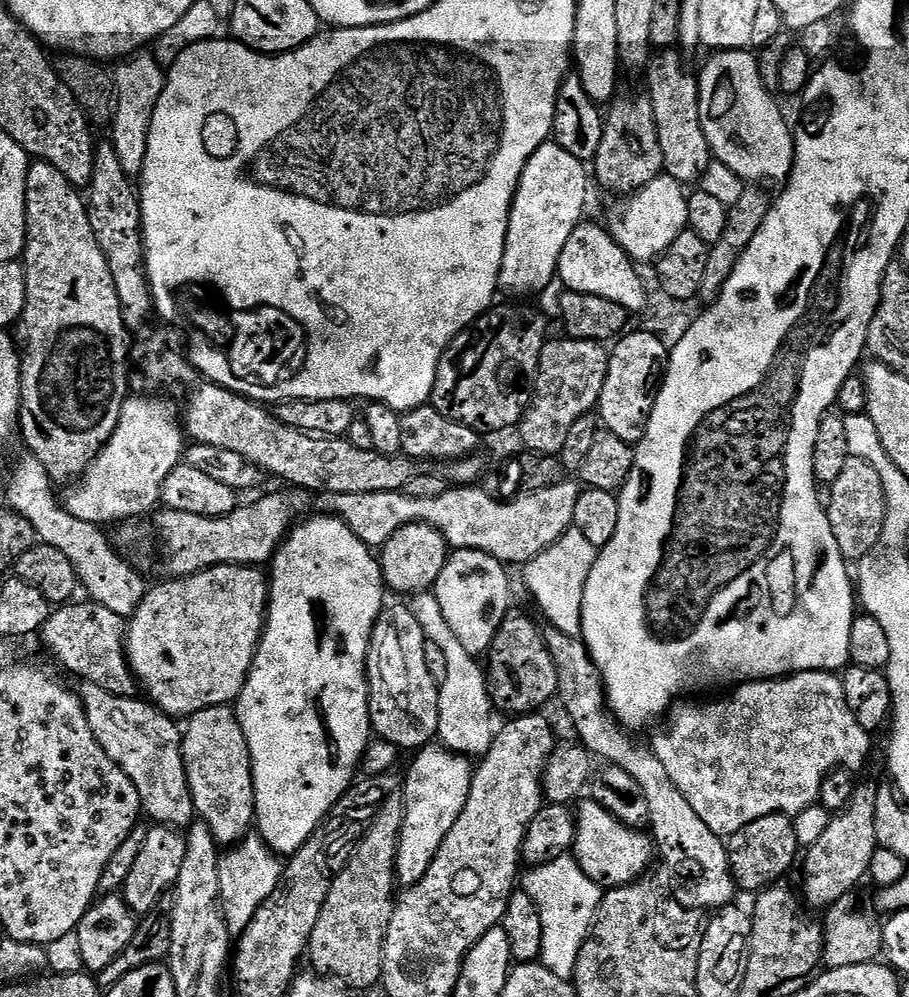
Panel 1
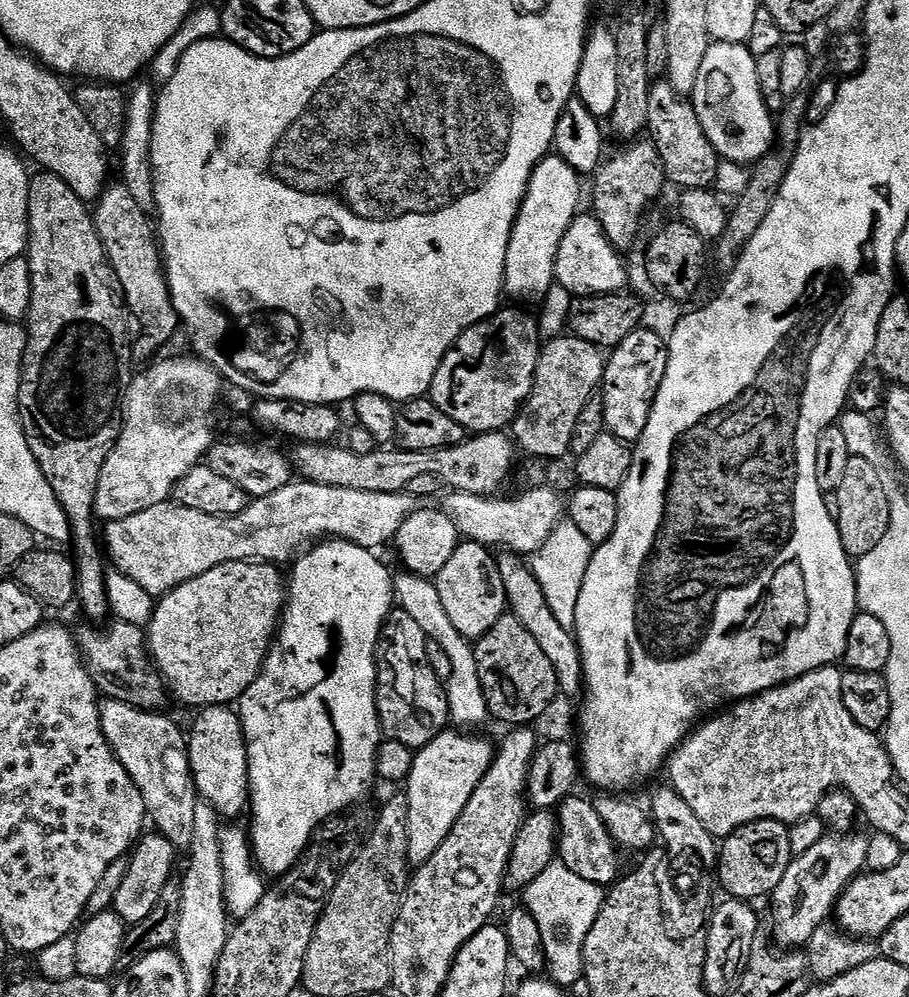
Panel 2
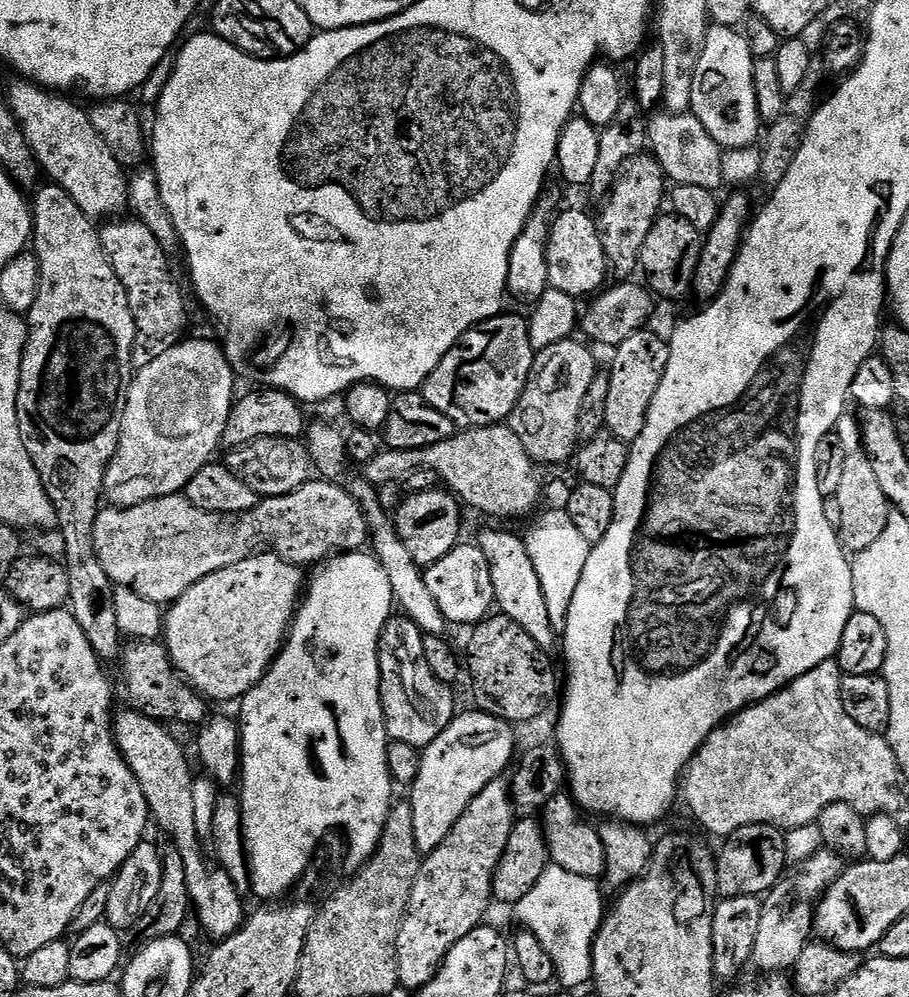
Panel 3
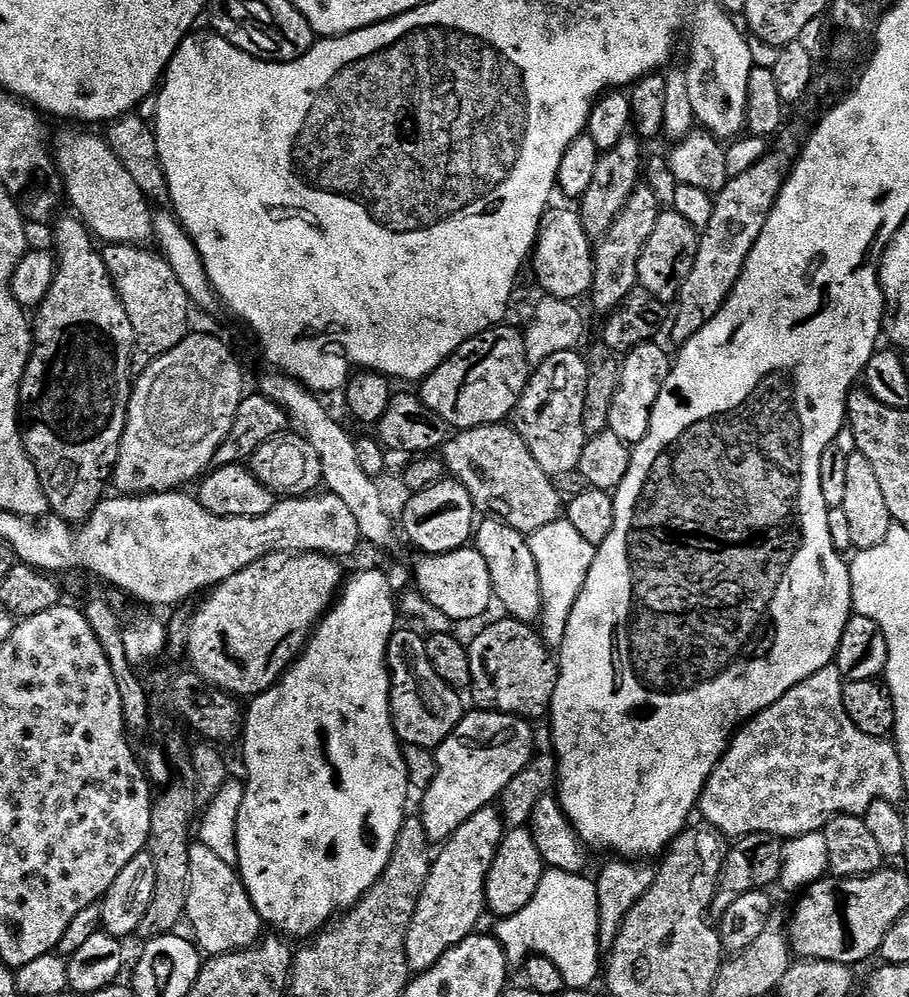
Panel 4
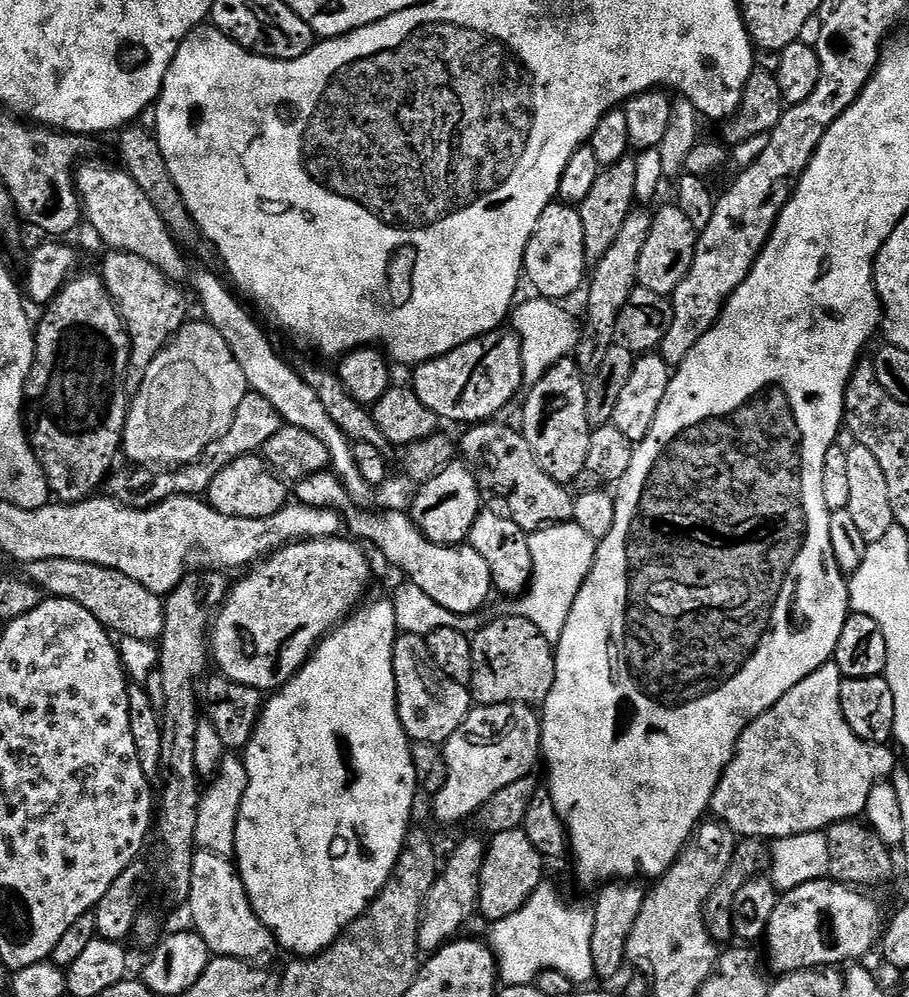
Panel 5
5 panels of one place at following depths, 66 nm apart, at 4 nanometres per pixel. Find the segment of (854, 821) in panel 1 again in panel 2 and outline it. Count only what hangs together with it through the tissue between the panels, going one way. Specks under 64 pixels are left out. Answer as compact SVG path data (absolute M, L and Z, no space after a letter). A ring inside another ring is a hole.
M826 834L818 842L814 842L814 846L810 846L810 850L793 855L792 861L786 869L786 874L782 877L782 882L770 895L770 902L772 902L772 936L780 943L779 947L784 950L800 950L803 949L814 938L814 930L825 927L829 923L830 917L835 913L836 903L840 901L841 894L846 890L846 886L850 886L850 882L855 880L857 876L861 875L867 869L866 850L868 849L869 837L856 836L857 834Z

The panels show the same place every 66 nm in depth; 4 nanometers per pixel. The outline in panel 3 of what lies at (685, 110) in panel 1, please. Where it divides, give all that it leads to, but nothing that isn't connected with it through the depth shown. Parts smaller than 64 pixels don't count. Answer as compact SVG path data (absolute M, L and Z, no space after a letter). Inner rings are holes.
M656 110L647 117L648 148L650 154L662 166L665 177L673 185L703 186L706 190L716 192L725 187L722 178L722 158L725 149L720 147L710 134L706 134L706 126L697 116L686 112L670 112Z

